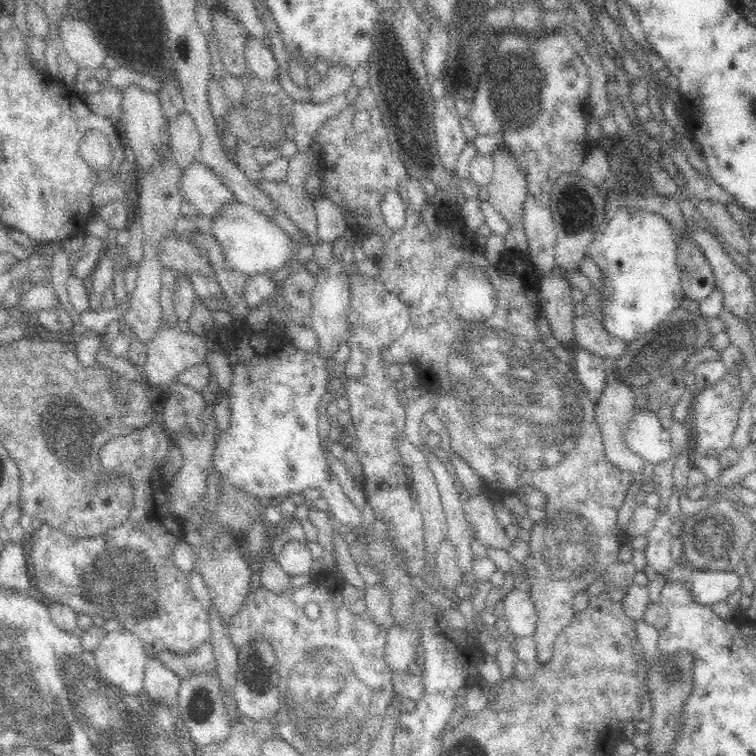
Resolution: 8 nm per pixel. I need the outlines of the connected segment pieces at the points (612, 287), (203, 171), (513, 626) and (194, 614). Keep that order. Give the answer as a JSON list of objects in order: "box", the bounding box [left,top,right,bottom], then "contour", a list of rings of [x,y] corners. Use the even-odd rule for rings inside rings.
[{"box":[588,192,684,343],"contour":[[[609,192],[605,202],[605,221],[588,245],[588,256],[606,277],[608,302],[604,306],[604,331],[626,343],[632,343],[657,328],[675,309],[681,308],[684,297],[680,273],[676,267],[676,243],[673,228],[660,215],[645,211],[626,211],[620,204],[625,197]]]},{"box":[178,159,235,228],"contour":[[[199,159],[192,160],[182,170],[178,193],[182,201],[206,216],[206,228],[211,228],[210,218],[214,218],[224,204],[235,201],[220,176]]]},{"box":[502,588,537,639],"contour":[[[514,588],[503,604],[502,618],[516,639],[532,639],[537,625],[535,606],[527,589]]]},{"box":[29,422,210,656],"contour":[[[152,422],[145,429],[115,437],[99,451],[100,467],[104,473],[113,472],[115,468],[123,472],[132,483],[132,504],[128,516],[118,526],[94,538],[81,539],[66,536],[63,531],[46,524],[37,531],[29,532],[32,540],[30,560],[35,572],[33,590],[42,592],[40,598],[47,603],[69,606],[77,614],[98,614],[105,620],[113,617],[122,622],[126,630],[140,638],[148,656],[157,656],[164,651],[187,655],[209,642],[210,638],[208,613],[203,604],[192,597],[186,583],[186,572],[174,565],[170,555],[171,548],[182,541],[182,529],[180,520],[170,513],[169,485],[162,478],[163,471],[170,463],[168,444],[168,434],[163,425]]]}]

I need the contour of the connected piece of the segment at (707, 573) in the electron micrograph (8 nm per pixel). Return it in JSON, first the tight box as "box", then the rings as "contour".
{"box":[688,568,742,606],"contour":[[[736,568],[732,570],[694,569],[688,582],[692,585],[694,601],[702,606],[711,606],[725,601],[728,596],[742,588],[742,579]]]}

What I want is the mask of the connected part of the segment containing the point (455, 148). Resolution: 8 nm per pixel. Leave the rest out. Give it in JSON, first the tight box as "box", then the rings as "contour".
{"box":[433,97,469,175],"contour":[[[453,97],[435,101],[433,111],[436,152],[442,166],[454,175],[457,158],[469,142],[462,131],[461,118]]]}

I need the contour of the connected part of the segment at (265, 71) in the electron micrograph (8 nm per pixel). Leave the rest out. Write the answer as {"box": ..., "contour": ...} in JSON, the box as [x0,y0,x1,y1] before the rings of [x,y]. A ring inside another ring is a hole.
{"box":[243,35,277,79],"contour":[[[247,35],[243,55],[251,74],[262,79],[274,79],[277,63],[272,54],[267,40]]]}

